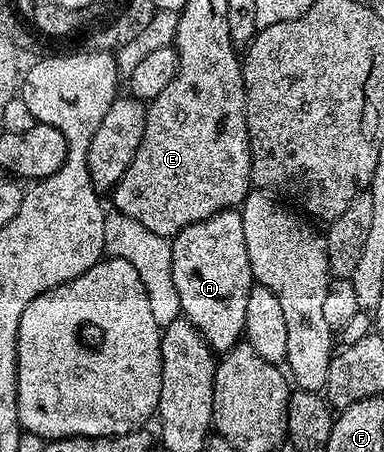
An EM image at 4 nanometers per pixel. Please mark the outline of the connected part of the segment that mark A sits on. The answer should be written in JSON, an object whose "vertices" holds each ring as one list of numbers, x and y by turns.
{"vertices":[[225,209,200,223,192,223,181,229,170,241,172,251,172,279,180,294,182,316,191,321,202,338,210,344,215,354,221,355,233,349,243,340,248,315,248,295,256,284,252,263,248,263,248,247,244,243,244,223,238,209]]}

